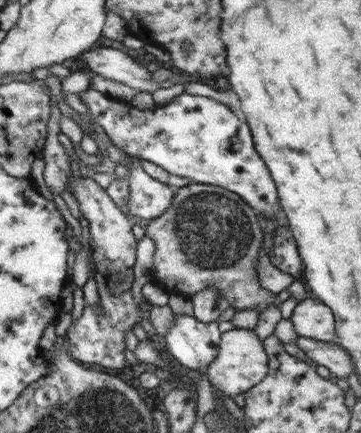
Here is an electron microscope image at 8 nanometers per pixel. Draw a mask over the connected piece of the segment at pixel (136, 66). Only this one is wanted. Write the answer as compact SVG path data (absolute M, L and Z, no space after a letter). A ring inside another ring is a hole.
M99 45L93 48L93 51L80 55L80 58L74 61L74 65L79 66L82 73L96 73L105 79L119 81L119 83L137 89L142 96L150 96L157 89L167 85L149 81L147 69L139 61L133 61L120 48Z

